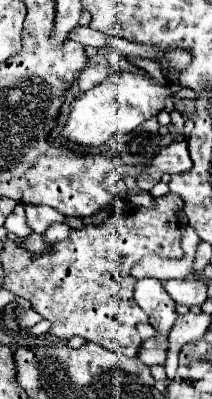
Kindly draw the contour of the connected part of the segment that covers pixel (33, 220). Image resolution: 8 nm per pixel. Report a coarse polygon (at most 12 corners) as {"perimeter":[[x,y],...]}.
{"perimeter":[[27,204],[27,226],[41,234],[53,222],[61,212],[49,206]]}

